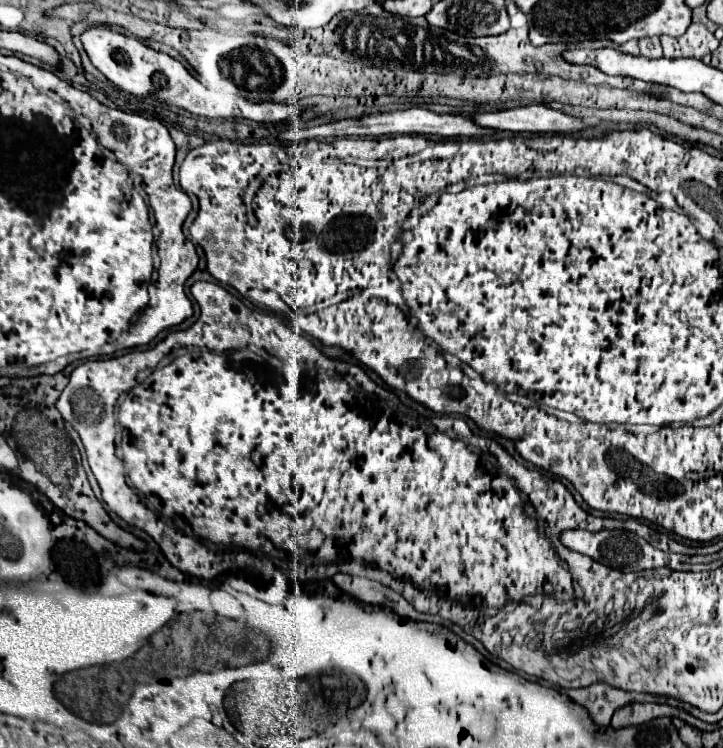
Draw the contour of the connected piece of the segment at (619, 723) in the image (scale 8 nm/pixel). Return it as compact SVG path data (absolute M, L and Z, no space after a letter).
M630 702L622 708L618 708L612 716L612 728L626 728L650 722L658 716L684 716L680 708L672 708L668 704L642 704L642 702Z

